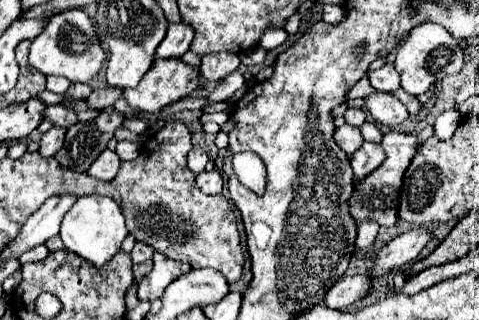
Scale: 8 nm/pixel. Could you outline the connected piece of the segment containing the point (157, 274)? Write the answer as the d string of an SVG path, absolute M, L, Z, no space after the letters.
M154 253L152 263L154 263L152 271L138 283L138 289L136 289L136 295L140 301L154 301L154 299L162 297L164 289L174 279L178 279L180 275L184 275L192 269L188 263L172 261L172 259L164 257L162 253Z

